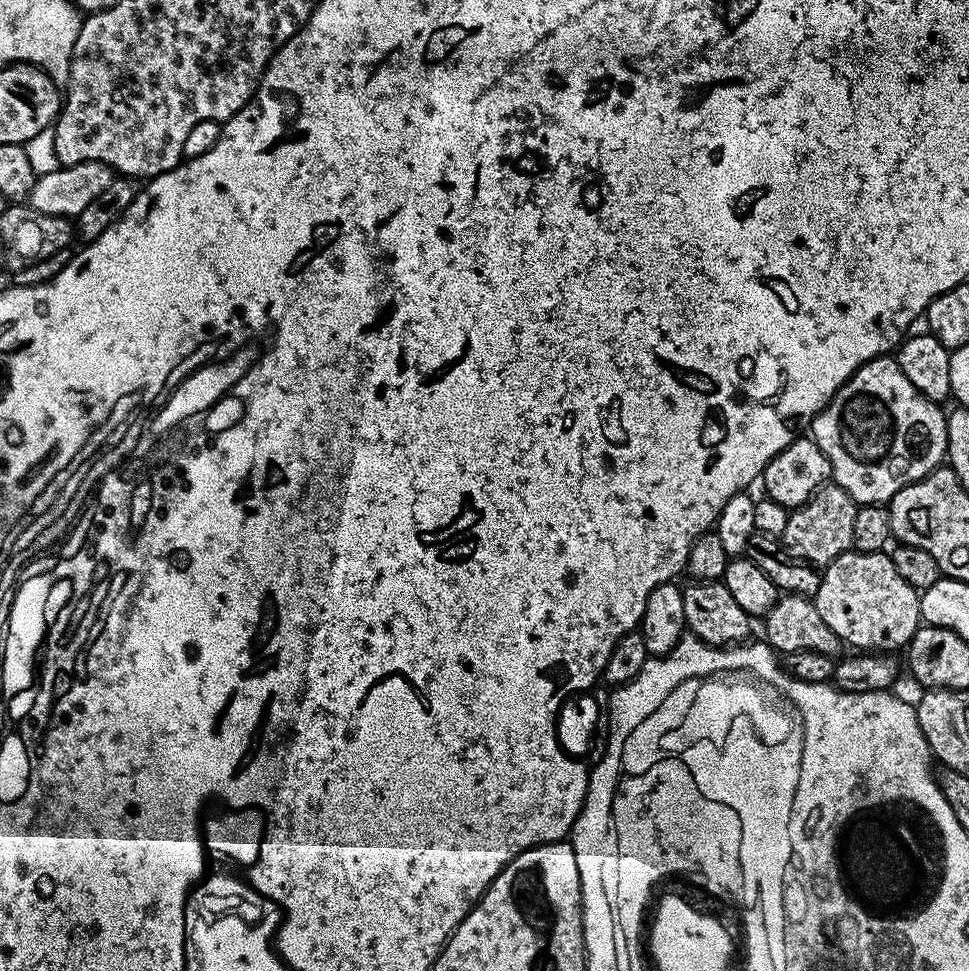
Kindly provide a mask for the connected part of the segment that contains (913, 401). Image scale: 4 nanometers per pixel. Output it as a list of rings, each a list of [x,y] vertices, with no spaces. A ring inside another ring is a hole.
[[[891,355],[879,356],[863,364],[855,374],[834,394],[834,398],[811,422],[810,436],[832,467],[832,480],[845,488],[857,505],[883,505],[891,500],[898,490],[908,484],[917,484],[923,476],[929,476],[941,467],[945,459],[946,416],[939,403],[927,400],[902,374],[898,362]]]

